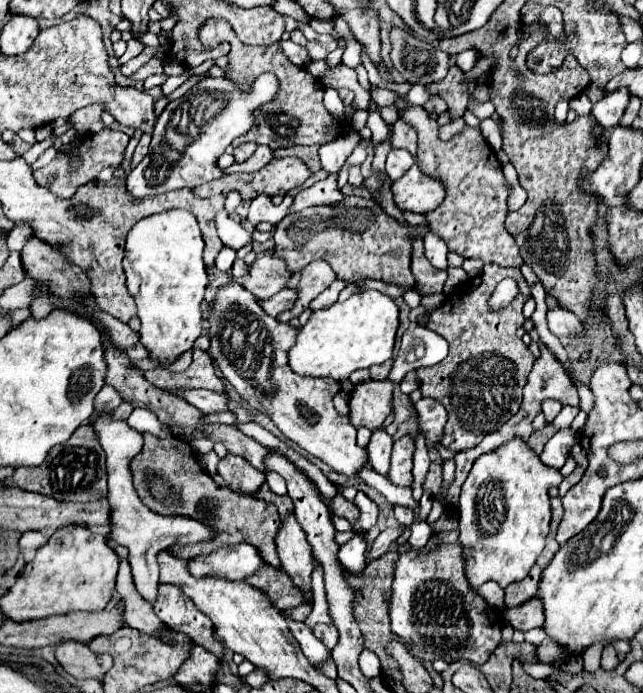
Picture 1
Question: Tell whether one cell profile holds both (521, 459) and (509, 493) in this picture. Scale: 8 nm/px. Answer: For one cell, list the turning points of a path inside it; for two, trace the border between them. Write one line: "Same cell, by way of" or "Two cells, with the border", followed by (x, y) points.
Same cell, by way of (514, 476)

